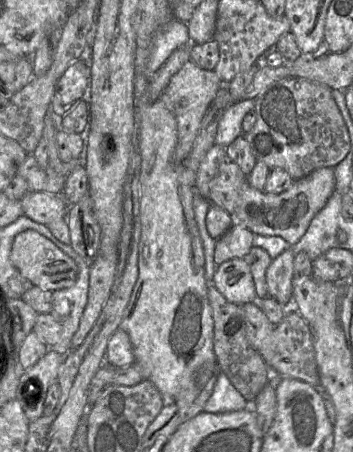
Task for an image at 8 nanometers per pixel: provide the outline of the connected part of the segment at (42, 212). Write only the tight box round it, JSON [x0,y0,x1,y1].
[20,191,69,225]

